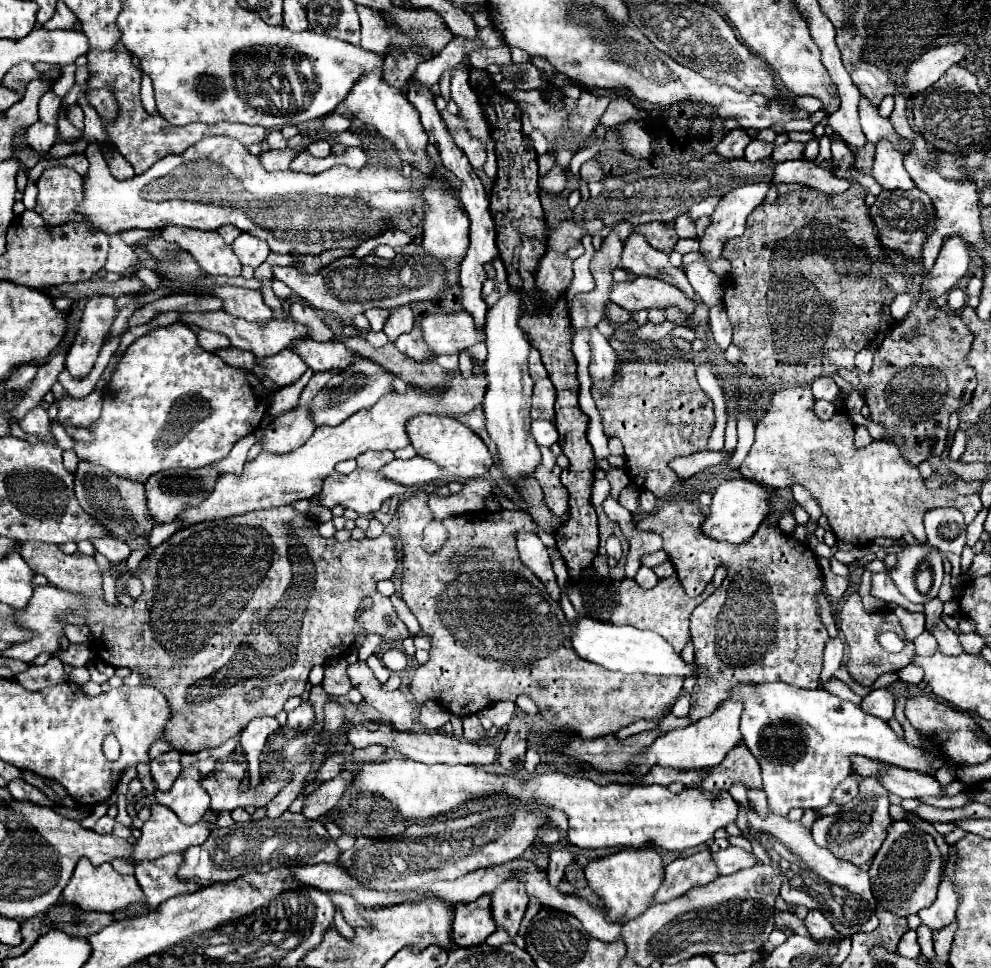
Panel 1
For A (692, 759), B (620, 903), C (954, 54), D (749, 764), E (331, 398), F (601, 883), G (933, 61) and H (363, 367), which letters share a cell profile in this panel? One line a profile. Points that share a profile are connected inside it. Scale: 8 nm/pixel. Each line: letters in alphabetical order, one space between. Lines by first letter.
A
B F
C G
D
E H

